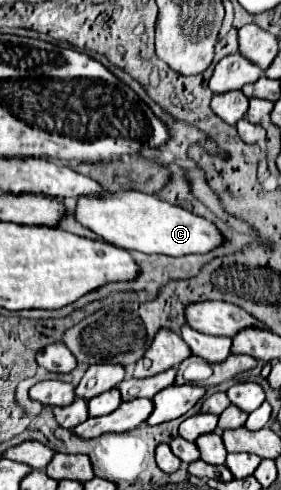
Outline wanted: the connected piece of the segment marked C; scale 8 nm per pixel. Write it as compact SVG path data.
M140 191L108 193L102 197L78 197L76 219L116 247L150 255L158 253L168 257L184 257L192 253L208 253L226 241L218 227L208 219L194 215L184 207L170 205L156 195L146 195Z

